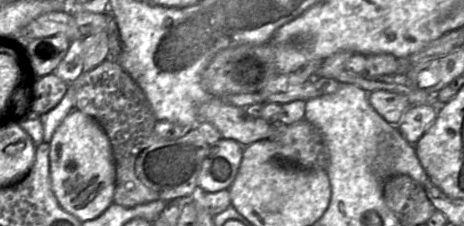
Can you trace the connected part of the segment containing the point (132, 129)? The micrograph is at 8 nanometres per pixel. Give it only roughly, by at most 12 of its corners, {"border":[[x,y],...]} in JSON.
{"border":[[108,57],[69,85],[110,140],[115,204],[192,199],[210,145],[158,136]]}

